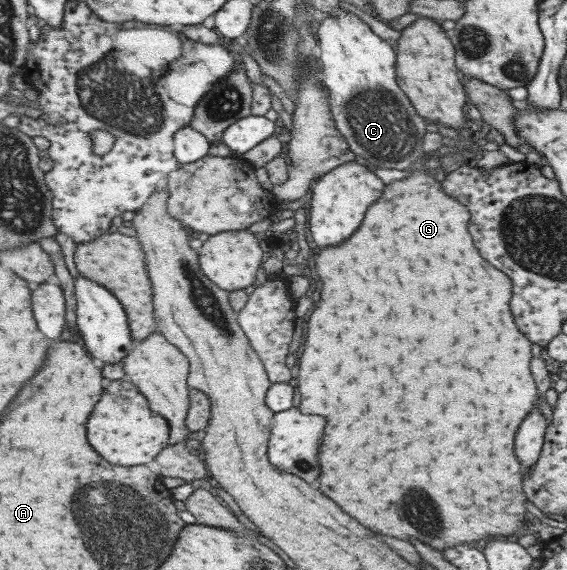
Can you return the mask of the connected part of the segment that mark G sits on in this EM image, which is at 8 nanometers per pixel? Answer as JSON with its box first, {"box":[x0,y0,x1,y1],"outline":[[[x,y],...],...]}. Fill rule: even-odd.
{"box":[298,166,536,550],"outline":[[[413,166],[408,177],[384,186],[384,194],[380,193],[374,206],[368,208],[364,226],[360,225],[360,230],[348,238],[348,242],[324,248],[316,254],[316,268],[324,282],[324,290],[310,316],[308,340],[300,366],[302,372],[298,374],[300,410],[304,410],[304,414],[322,414],[328,418],[324,478],[320,478],[322,492],[336,498],[348,514],[360,518],[370,530],[400,540],[406,540],[408,536],[424,540],[436,550],[456,546],[458,542],[488,539],[488,536],[508,537],[522,526],[526,510],[520,488],[520,468],[512,452],[512,436],[536,398],[534,380],[528,370],[532,356],[530,342],[516,330],[508,310],[512,282],[506,274],[500,274],[500,270],[488,266],[488,262],[480,258],[466,232],[468,210],[446,196],[440,186],[441,182],[436,182],[433,174]],[[378,352],[386,364],[398,364],[398,360],[414,352],[418,358],[424,358],[422,362],[426,366],[434,366],[416,372],[420,374],[420,384],[400,384],[410,386],[410,392],[418,392],[416,396],[410,396],[408,400],[402,398],[404,402],[390,402],[390,398],[386,398],[388,406],[394,408],[390,410],[392,414],[388,412],[386,418],[382,418],[390,424],[386,430],[376,430]],[[384,464],[390,466],[388,476],[384,474]],[[486,496],[508,498],[492,500]]]}

